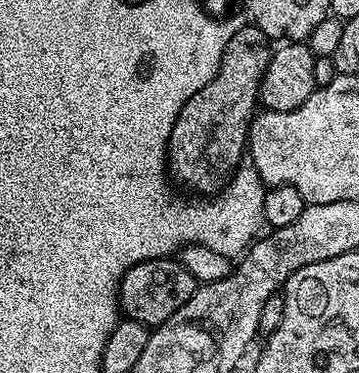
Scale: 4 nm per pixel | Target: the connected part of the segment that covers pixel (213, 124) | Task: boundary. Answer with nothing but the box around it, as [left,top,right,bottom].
[167,23,271,195]

